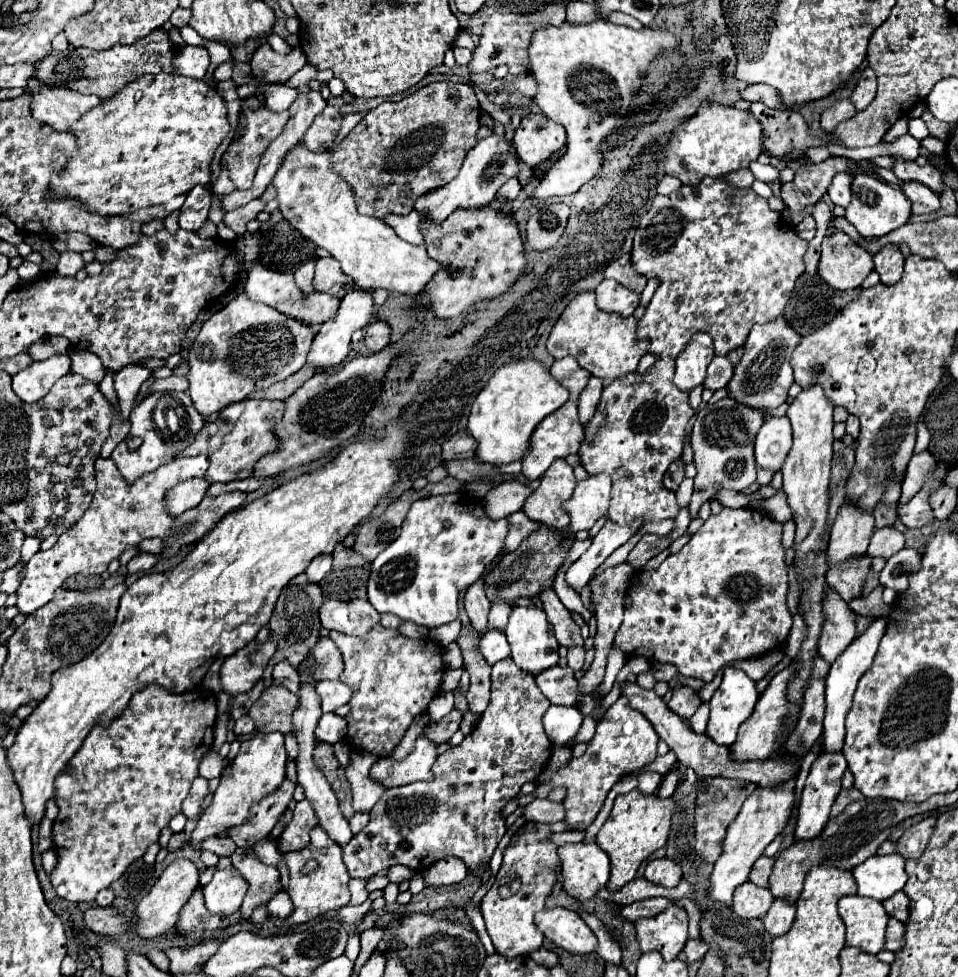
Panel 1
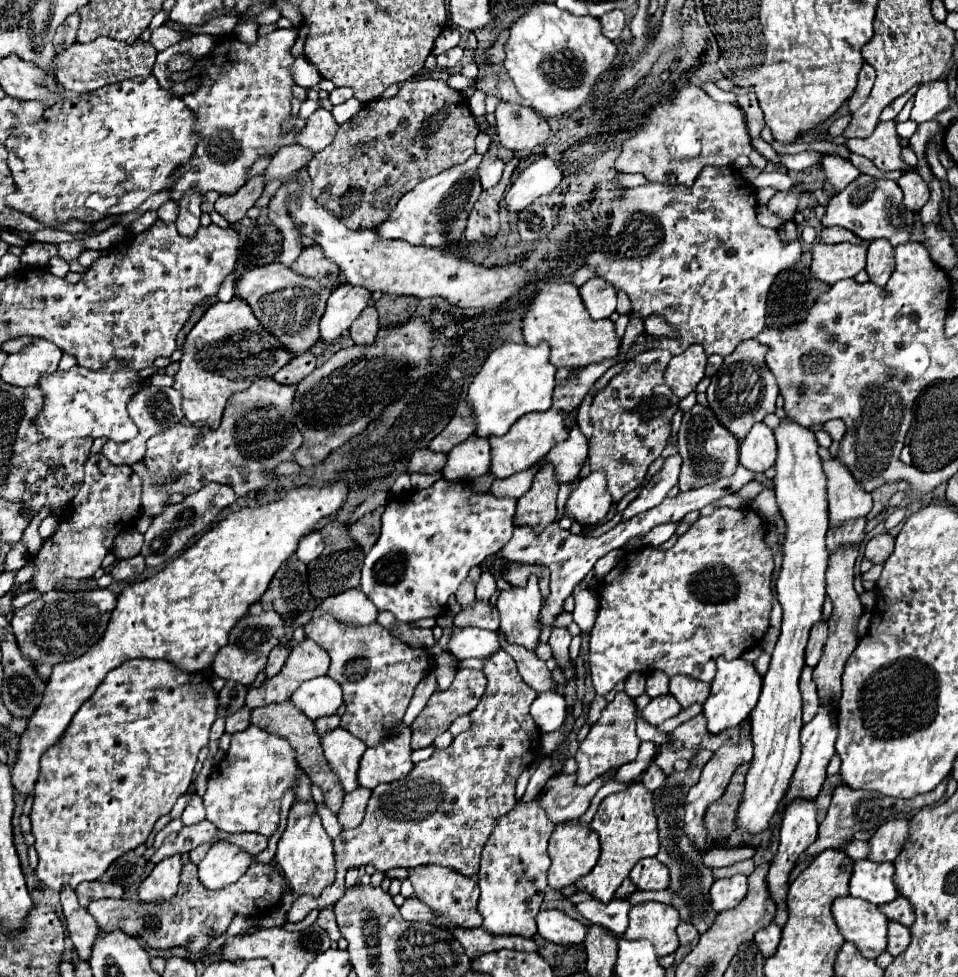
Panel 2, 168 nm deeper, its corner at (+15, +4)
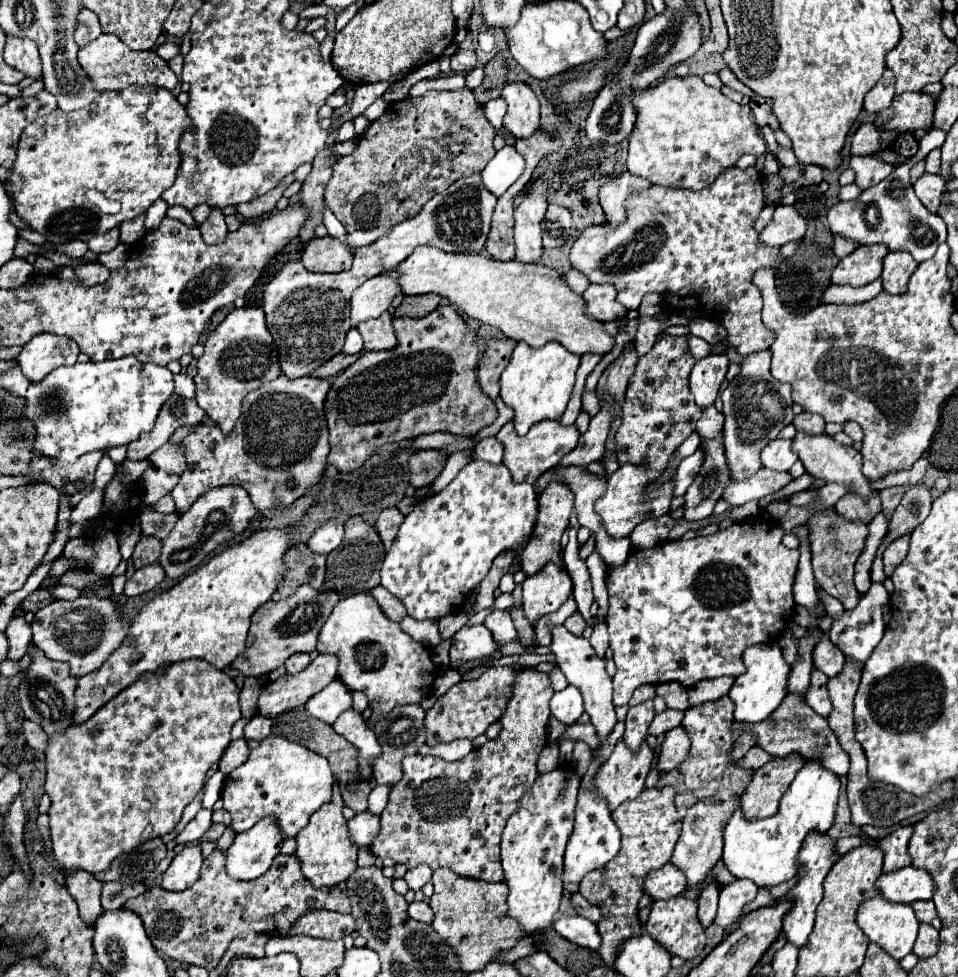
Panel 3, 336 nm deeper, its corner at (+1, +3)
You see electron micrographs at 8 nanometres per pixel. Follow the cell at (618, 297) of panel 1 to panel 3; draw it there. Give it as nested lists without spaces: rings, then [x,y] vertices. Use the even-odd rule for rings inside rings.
[[[590,285],[584,291],[584,301],[588,305],[588,317],[604,321],[604,323],[620,323],[626,319],[626,309],[616,303],[616,287],[614,285]]]

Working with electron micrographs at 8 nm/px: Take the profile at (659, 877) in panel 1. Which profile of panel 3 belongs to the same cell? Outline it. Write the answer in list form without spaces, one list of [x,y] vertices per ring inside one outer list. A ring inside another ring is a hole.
[[[666,863],[660,869],[654,869],[644,879],[644,891],[652,899],[670,899],[674,895],[684,893],[686,889],[686,877],[680,869],[674,869],[672,863]]]

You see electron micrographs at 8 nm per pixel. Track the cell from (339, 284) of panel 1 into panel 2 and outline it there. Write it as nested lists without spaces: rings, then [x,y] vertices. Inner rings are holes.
[[[306,246],[302,250],[302,254],[292,262],[290,268],[294,272],[302,274],[302,276],[316,278],[322,286],[332,284],[338,278],[338,272],[340,272],[336,268],[336,264],[328,262],[324,252],[320,252],[320,248],[316,248],[316,246]]]

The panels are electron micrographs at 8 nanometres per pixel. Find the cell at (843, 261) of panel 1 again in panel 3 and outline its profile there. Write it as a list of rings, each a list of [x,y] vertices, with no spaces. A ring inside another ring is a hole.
[[[860,245],[854,253],[840,259],[832,271],[834,285],[862,287],[880,277],[882,259],[888,253],[886,245]]]

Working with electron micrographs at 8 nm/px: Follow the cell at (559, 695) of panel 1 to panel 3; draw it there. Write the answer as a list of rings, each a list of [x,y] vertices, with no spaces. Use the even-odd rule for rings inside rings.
[[[512,607],[510,609],[510,615],[512,615],[514,627],[518,631],[518,641],[532,653],[536,649],[536,643],[534,643],[534,627],[526,621],[526,617],[522,613],[522,607]]]

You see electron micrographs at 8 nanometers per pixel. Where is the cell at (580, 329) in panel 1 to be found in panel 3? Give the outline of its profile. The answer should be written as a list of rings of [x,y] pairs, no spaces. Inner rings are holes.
[[[422,245],[394,267],[394,271],[398,273],[398,285],[404,295],[436,293],[446,297],[468,317],[500,327],[506,337],[526,341],[532,347],[558,341],[576,355],[606,355],[614,347],[614,337],[604,329],[604,323],[586,317],[582,295],[574,293],[552,267],[540,263],[494,261],[480,253],[444,253],[442,249]]]

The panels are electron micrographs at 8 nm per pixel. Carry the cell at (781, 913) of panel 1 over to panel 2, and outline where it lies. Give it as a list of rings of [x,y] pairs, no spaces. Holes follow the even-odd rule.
[[[770,924],[770,926],[762,928],[760,932],[756,932],[754,942],[756,942],[756,946],[758,946],[758,950],[762,952],[764,958],[774,956],[778,942],[780,942],[780,934],[782,934],[782,928],[776,926],[776,924]]]

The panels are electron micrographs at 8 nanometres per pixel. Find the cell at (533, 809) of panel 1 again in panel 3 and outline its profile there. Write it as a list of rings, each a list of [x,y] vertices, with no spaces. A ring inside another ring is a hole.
[[[622,739],[618,741],[610,759],[592,779],[592,791],[606,799],[608,809],[614,811],[626,799],[636,799],[644,791],[646,775],[652,767],[654,751],[646,743],[638,753],[630,753]]]

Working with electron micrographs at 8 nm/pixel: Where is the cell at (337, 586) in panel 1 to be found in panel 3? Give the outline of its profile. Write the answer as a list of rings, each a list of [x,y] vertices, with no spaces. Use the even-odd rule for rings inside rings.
[[[350,517],[344,529],[346,529],[346,535],[342,539],[342,545],[334,549],[334,553],[328,555],[326,583],[324,583],[328,591],[336,591],[340,597],[366,593],[372,587],[380,585],[380,567],[382,567],[382,557],[384,557],[384,547],[376,529],[364,523],[362,517]]]

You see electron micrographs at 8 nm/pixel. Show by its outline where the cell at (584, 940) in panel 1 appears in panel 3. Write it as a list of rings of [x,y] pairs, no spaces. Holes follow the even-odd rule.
[[[580,915],[572,917],[560,917],[554,923],[554,931],[558,931],[562,937],[572,941],[574,945],[582,945],[586,949],[598,949],[600,947],[600,933],[596,925]]]

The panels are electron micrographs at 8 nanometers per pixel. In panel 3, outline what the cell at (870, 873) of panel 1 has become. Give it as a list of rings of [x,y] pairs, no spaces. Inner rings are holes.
[[[904,867],[892,873],[882,873],[876,881],[878,895],[892,903],[912,903],[932,897],[932,877],[914,867]]]

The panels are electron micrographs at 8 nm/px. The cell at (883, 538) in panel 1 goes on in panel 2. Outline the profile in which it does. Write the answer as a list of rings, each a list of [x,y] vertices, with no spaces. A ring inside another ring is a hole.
[[[878,534],[866,544],[864,556],[872,564],[884,564],[888,560],[888,556],[892,554],[892,548],[894,548],[894,538],[890,534]]]

